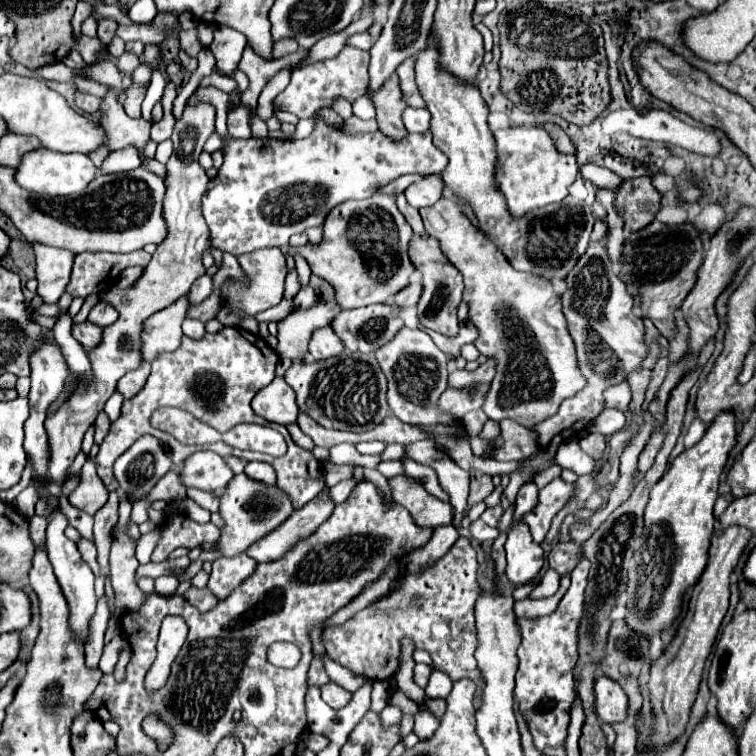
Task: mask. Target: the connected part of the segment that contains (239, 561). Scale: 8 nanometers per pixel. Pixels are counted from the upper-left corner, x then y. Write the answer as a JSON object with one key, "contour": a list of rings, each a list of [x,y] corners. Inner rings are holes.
{"contour":[[[244,553],[236,557],[220,559],[218,563],[212,565],[208,589],[212,589],[218,599],[224,599],[236,589],[236,585],[240,585],[242,579],[246,579],[254,571],[254,567],[256,567],[256,561]]]}

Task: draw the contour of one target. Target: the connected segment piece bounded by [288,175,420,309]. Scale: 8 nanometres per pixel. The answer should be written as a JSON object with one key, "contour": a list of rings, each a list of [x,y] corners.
{"contour":[[[404,175],[388,183],[370,199],[346,201],[334,207],[326,217],[324,239],[320,245],[304,245],[300,249],[288,247],[290,255],[298,251],[308,261],[312,273],[334,287],[342,309],[392,303],[392,297],[410,283],[410,275],[416,267],[408,257],[408,245],[414,231],[396,207],[396,197],[418,179],[420,175]]]}

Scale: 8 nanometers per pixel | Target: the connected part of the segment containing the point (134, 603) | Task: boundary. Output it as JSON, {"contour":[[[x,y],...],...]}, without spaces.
{"contour":[[[120,497],[118,525],[114,528],[114,543],[110,549],[110,575],[112,589],[116,595],[116,615],[122,615],[130,609],[138,609],[144,601],[146,593],[138,589],[134,583],[134,571],[138,567],[134,555],[134,543],[126,535],[126,523],[132,511],[132,501],[128,497]]]}

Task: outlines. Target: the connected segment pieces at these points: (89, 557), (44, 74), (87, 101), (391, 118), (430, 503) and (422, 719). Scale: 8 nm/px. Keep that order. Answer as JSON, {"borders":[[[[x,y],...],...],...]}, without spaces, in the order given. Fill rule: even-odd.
{"borders":[[[[80,539],[76,545],[78,545],[78,551],[80,551],[82,559],[90,565],[92,573],[98,577],[100,575],[100,567],[98,567],[98,561],[96,561],[96,545],[92,541],[88,541],[88,539]]],[[[52,63],[52,65],[46,65],[46,67],[38,69],[36,75],[46,79],[46,81],[70,81],[74,73],[64,63]]],[[[76,91],[76,95],[74,95],[74,105],[76,105],[78,111],[94,111],[94,109],[100,109],[100,103],[102,103],[100,97],[92,97],[92,95],[82,93],[82,91]]],[[[394,73],[388,81],[384,81],[378,93],[370,93],[370,89],[366,89],[366,95],[372,97],[372,103],[376,105],[376,121],[380,131],[388,137],[404,137],[406,129],[402,125],[400,115],[406,109],[406,103],[402,99],[398,75]]],[[[398,475],[390,479],[392,495],[398,505],[404,505],[416,519],[416,525],[434,529],[436,525],[450,525],[452,523],[452,507],[450,503],[442,503],[440,499],[432,497],[422,485],[412,487],[406,475]]],[[[420,709],[416,715],[414,715],[414,733],[424,739],[424,737],[432,737],[432,733],[436,731],[436,725],[438,725],[438,719],[434,713],[426,711],[426,709]]]]}

